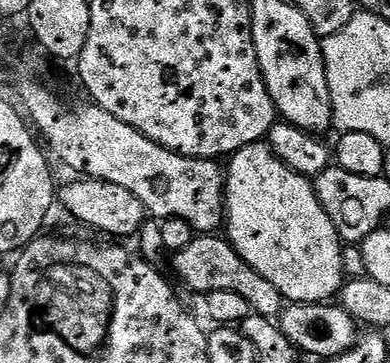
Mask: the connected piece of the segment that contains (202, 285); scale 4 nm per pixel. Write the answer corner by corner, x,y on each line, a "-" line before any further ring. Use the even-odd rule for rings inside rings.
200,233
186,245
186,249
175,252
176,275
192,291
197,291
200,297
210,293
218,293
218,289
227,289
230,293
239,293
246,301
250,301
255,314
275,320
286,306
286,300
258,269
254,269
243,257
233,249
227,238
216,233

